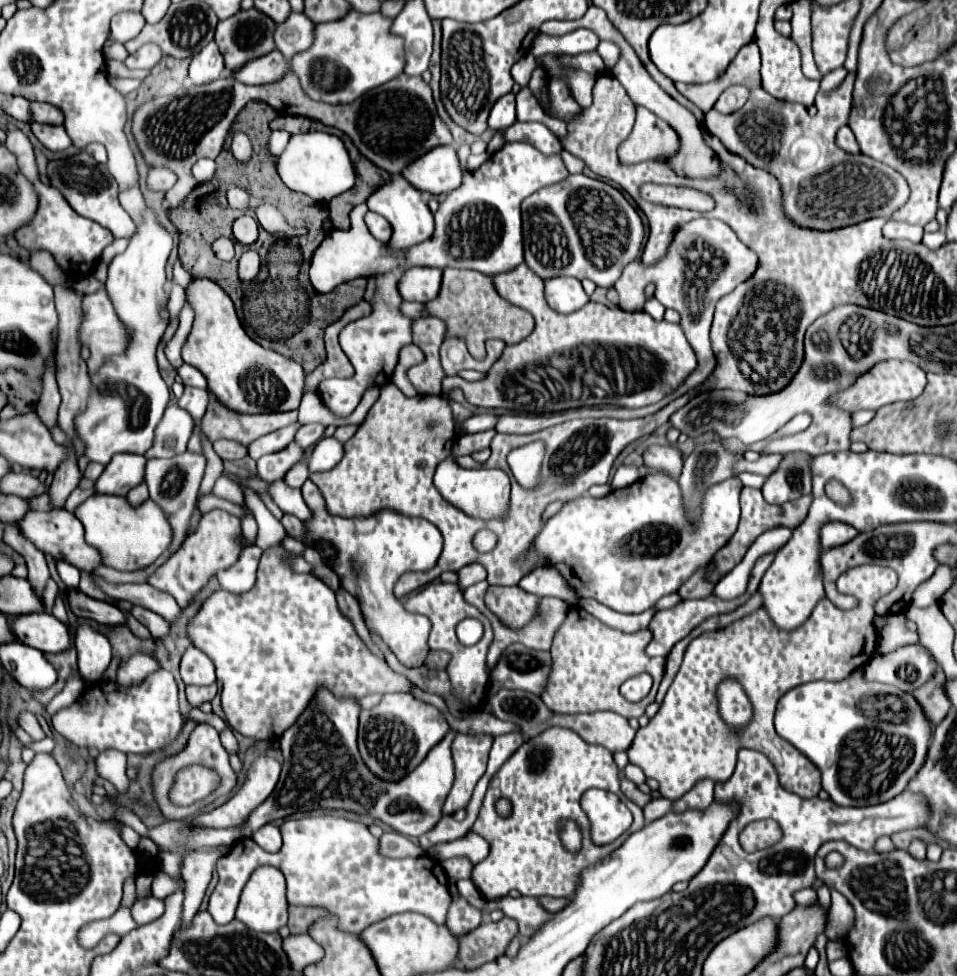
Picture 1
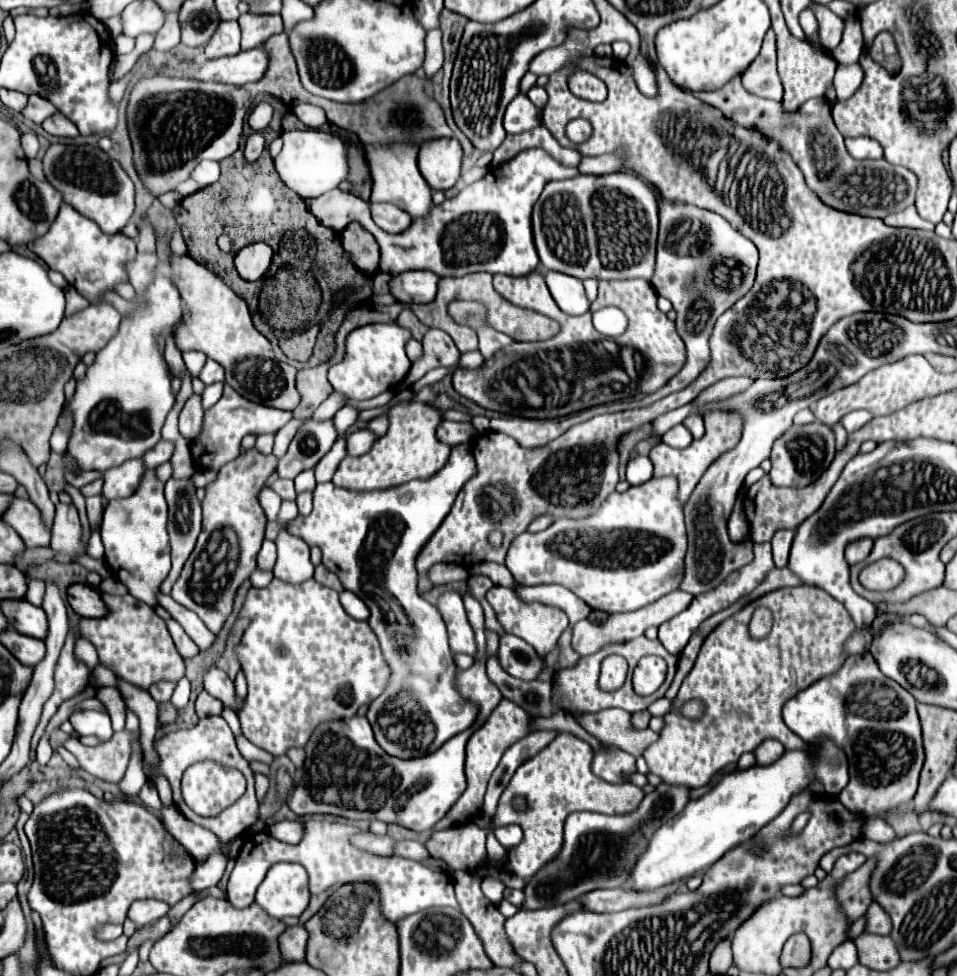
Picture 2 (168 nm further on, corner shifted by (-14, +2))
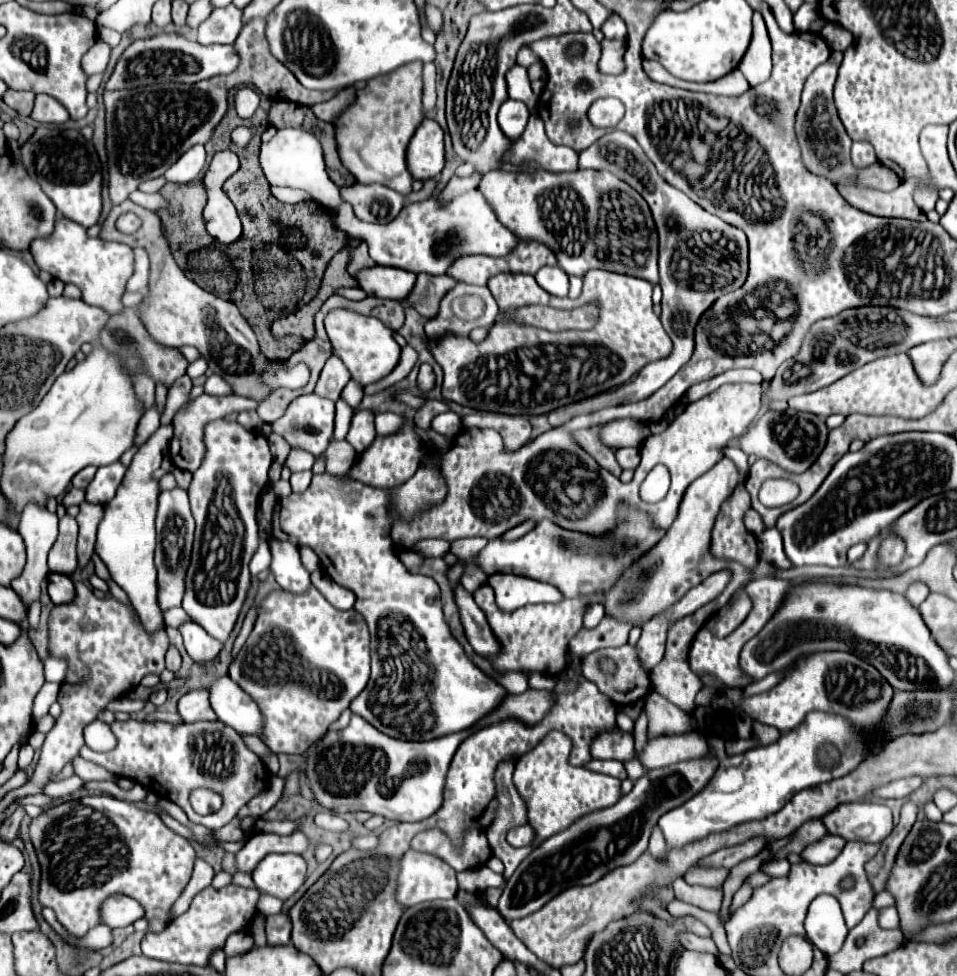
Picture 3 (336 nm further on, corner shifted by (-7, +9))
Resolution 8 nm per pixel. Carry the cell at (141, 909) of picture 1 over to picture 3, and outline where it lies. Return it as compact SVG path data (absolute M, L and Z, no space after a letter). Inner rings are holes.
M117 894L103 902L103 924L111 928L131 926L139 918L143 918L143 906L129 896Z

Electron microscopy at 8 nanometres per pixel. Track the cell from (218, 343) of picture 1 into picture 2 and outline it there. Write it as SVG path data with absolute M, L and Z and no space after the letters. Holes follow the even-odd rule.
M170 253L170 267L174 269L172 281L184 301L188 319L174 325L172 335L180 351L202 351L226 371L226 383L232 385L242 397L268 407L292 411L300 395L296 391L296 369L276 359L270 341L252 325L246 303L222 283L222 279L208 267L198 265L188 255Z

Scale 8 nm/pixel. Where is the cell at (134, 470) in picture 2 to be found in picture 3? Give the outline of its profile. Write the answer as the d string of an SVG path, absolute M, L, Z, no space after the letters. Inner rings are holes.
M121 462L99 468L95 478L91 480L91 484L85 490L85 498L89 502L95 502L95 504L109 502L115 496L117 488L119 488L119 484L121 484L121 480L125 476L125 470L127 468Z

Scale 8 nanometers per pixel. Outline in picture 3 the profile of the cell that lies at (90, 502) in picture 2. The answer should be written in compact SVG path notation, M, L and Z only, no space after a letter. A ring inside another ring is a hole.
M81 502L79 504L79 514L77 514L77 524L79 524L79 544L77 544L77 554L79 554L79 566L85 566L93 554L95 546L95 532L97 524L103 518L103 506L101 504L91 504L91 502Z

